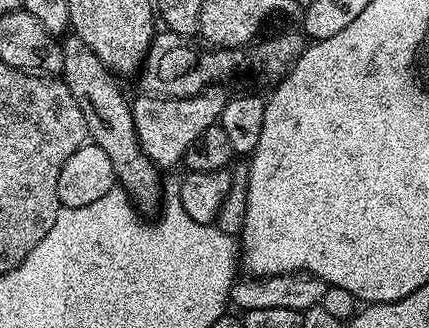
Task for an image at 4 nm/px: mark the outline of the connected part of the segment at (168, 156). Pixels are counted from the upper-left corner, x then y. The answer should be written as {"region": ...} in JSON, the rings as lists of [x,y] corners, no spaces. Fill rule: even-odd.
{"region":[[[222,86],[205,88],[200,94],[188,98],[142,94],[139,95],[138,101],[136,99],[133,101],[135,132],[138,135],[138,140],[142,145],[142,150],[157,164],[159,169],[166,170],[173,164],[181,165],[185,161],[188,146],[192,146],[192,142],[196,142],[196,138],[200,138],[200,134],[204,134],[204,130],[208,130],[208,126],[221,121],[222,111],[228,99],[228,92],[225,92],[224,89],[225,87]]]}

